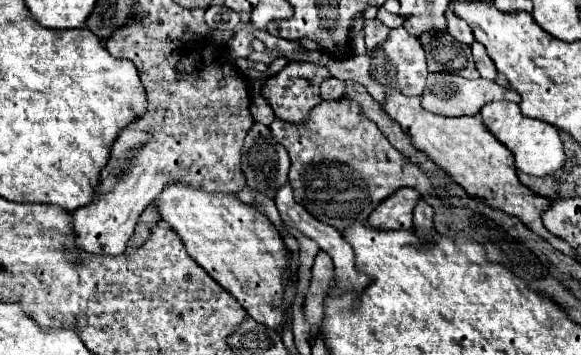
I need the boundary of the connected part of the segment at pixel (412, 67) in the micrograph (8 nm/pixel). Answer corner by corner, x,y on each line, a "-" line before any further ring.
404,27
392,29
386,43
380,45
388,59
396,65
398,71
398,87
404,95
422,95
424,81
428,75
424,49
420,41
404,31

